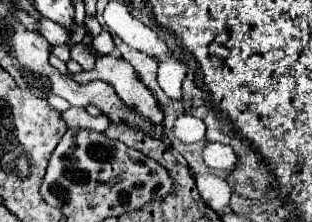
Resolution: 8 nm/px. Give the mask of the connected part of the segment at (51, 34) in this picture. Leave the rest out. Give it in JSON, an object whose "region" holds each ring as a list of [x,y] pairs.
{"region":[[[44,17],[38,19],[38,31],[46,37],[47,41],[50,41],[50,45],[52,46],[69,43],[72,36],[72,34],[68,33],[62,26],[52,21],[46,21]]]}

